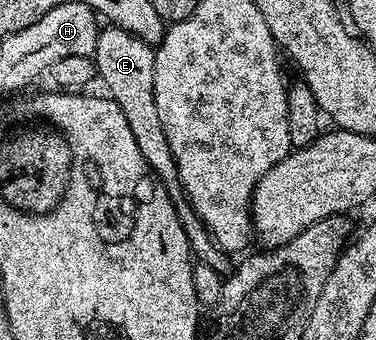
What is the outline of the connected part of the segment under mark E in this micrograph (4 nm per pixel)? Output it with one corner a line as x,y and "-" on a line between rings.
105,26
97,34
97,51
95,63
100,83
105,83
104,91
109,99
121,108
123,118
131,126
131,134
139,145
139,152
143,160
153,171
153,175
160,180
162,186
169,191
169,196
177,206
177,217
183,226
183,234
189,239
189,250
200,263
211,266
211,269
225,274
230,271
230,257
218,248
213,241
213,235
205,229
201,221
201,212
193,209
185,201
186,189
181,186
179,170
173,157
174,148
167,146
167,134
163,131
163,122
159,118
159,110
155,106
155,62
153,61
154,49
144,44
135,34
123,28

